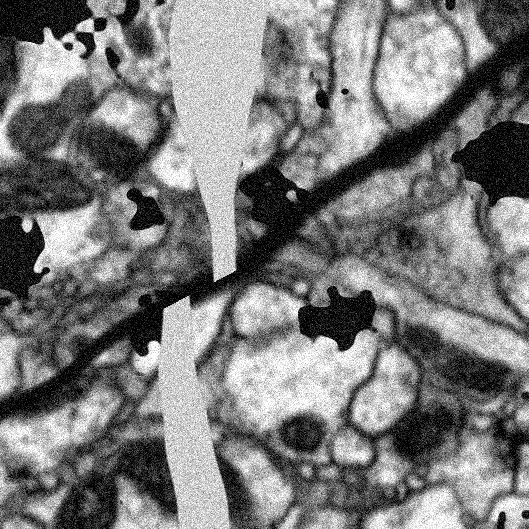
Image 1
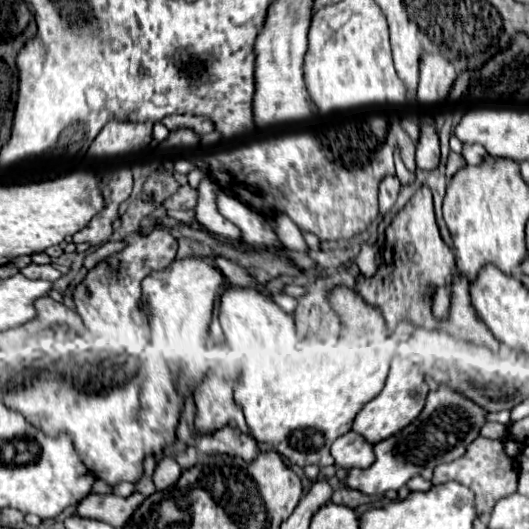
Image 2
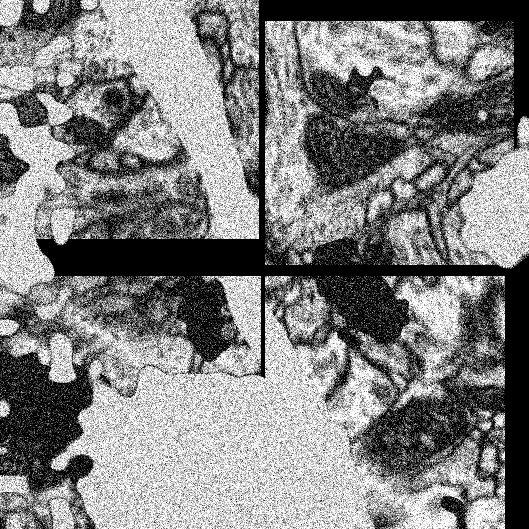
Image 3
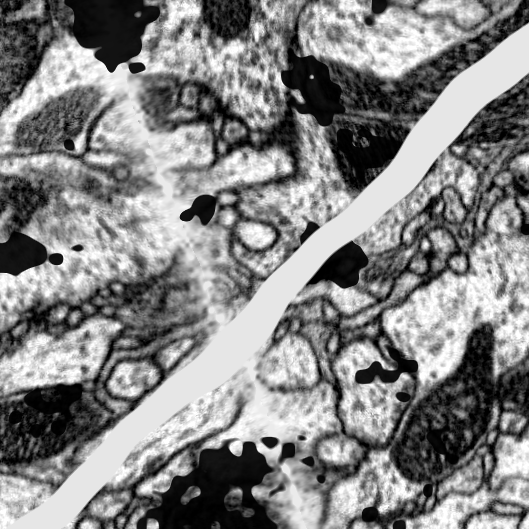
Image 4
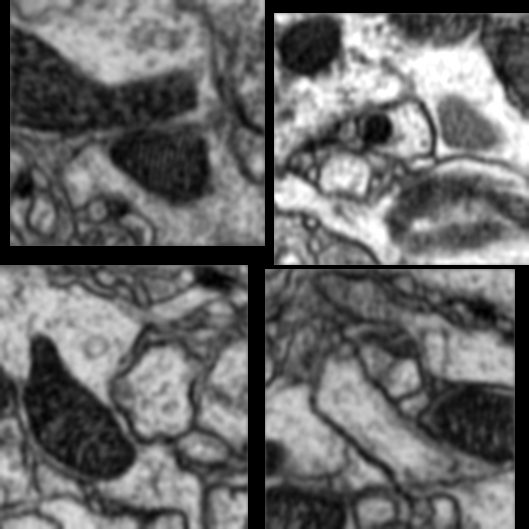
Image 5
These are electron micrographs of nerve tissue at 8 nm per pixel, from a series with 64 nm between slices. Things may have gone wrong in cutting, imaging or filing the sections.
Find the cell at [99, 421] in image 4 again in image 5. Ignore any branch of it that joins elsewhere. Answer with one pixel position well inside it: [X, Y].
[490, 429]

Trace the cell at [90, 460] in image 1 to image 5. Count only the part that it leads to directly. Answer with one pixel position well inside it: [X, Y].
[375, 512]

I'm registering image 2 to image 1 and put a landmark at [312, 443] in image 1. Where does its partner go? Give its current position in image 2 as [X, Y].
[317, 447]

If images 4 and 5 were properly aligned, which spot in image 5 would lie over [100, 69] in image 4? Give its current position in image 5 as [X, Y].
[441, 73]

